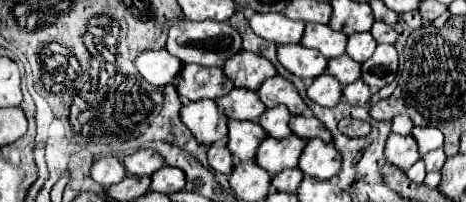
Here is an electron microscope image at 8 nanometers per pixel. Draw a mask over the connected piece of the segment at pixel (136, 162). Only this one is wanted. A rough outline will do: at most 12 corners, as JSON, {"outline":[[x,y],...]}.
{"outline":[[154,149],[124,157],[130,175],[154,175],[164,157]]}

